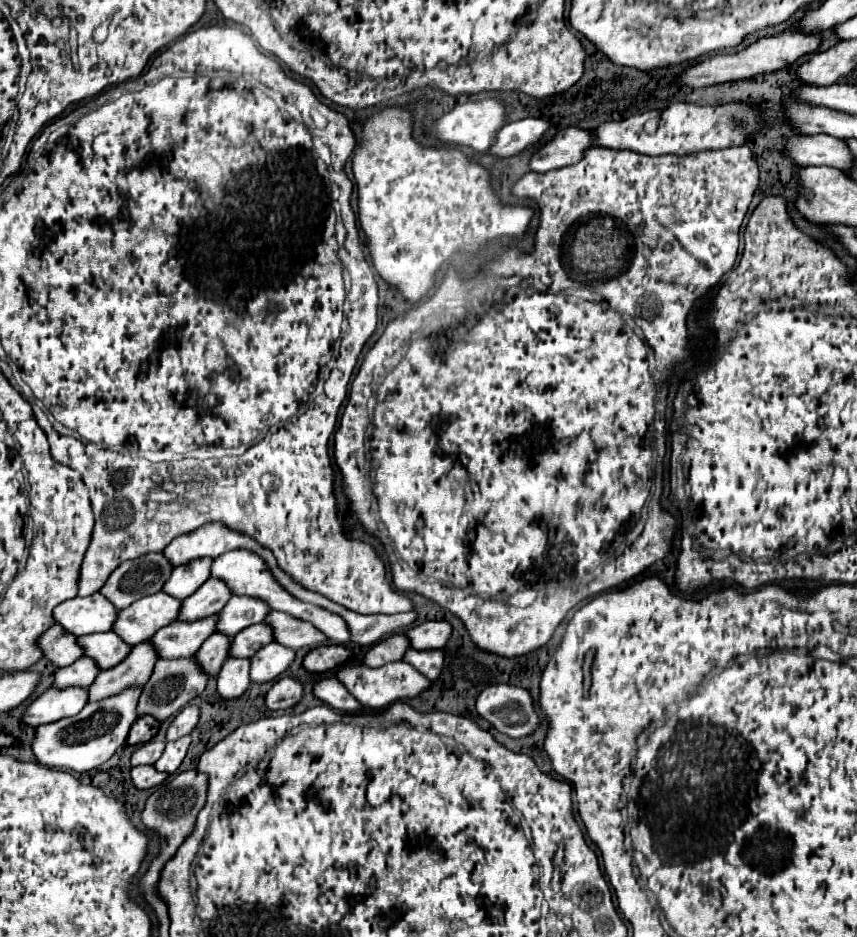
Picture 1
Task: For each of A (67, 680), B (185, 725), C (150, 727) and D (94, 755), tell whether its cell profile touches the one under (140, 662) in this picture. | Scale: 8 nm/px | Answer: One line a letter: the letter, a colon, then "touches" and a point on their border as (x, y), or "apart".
A: touches (93, 680)
B: apart
C: apart
D: touches (115, 694)

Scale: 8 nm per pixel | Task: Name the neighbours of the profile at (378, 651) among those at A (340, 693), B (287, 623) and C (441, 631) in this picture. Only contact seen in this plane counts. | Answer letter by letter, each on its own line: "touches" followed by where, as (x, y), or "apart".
A: apart
B: apart
C: touches (407, 639)

